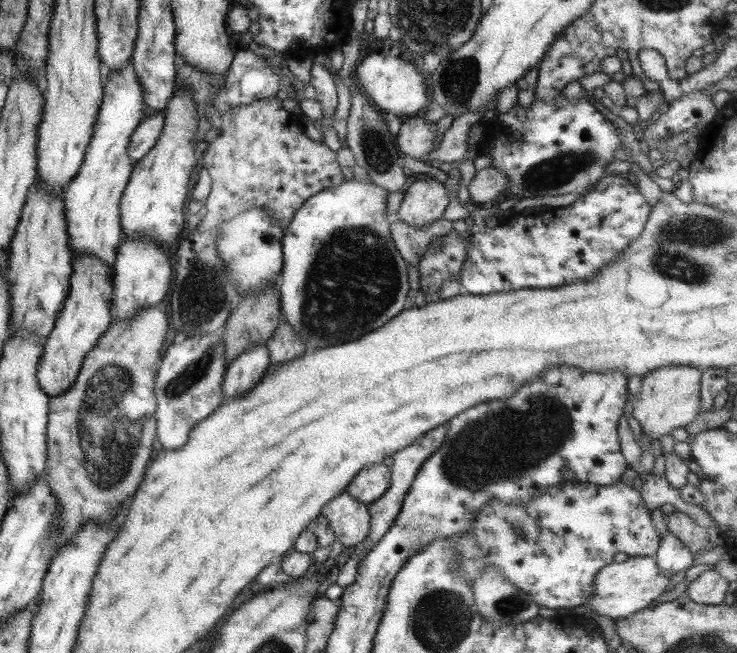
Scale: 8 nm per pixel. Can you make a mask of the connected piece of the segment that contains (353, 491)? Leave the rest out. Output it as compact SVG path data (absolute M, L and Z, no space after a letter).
M382 463L364 467L352 478L345 491L357 502L368 504L376 501L390 485L391 472Z

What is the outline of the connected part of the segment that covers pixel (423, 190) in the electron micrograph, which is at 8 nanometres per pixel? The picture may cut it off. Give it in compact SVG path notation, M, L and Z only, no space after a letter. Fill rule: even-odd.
M433 178L417 180L404 192L394 217L413 228L427 226L437 218L442 218L448 202L443 183Z

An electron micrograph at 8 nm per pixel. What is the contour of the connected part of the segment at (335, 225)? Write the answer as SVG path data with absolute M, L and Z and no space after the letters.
M355 178L350 180L343 180L339 186L321 190L313 197L307 198L295 212L293 218L283 231L283 238L281 238L282 261L281 272L278 276L277 291L279 292L279 310L280 320L287 322L293 332L297 334L297 340L301 340L305 344L306 350L313 350L313 348L325 348L325 346L335 346L345 342L353 342L361 338L364 334L369 334L369 331L377 330L386 322L389 322L393 316L399 314L405 306L405 296L408 292L409 285L407 280L406 262L401 258L401 254L397 252L395 244L390 234L390 217L386 212L386 197L387 192L384 189L378 188L373 182L360 182Z

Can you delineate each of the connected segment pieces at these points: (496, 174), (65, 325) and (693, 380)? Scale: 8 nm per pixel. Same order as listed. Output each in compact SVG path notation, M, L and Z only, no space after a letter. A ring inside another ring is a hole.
M491 167L475 171L467 187L469 203L496 204L501 200L502 194L507 188L507 175L503 171Z
M81 254L71 262L69 292L53 322L53 328L43 343L43 353L37 363L37 384L47 397L64 394L77 378L85 354L95 346L101 334L112 322L109 309L113 297L113 270L99 258Z
M665 366L649 371L641 378L641 388L632 405L631 416L639 423L640 434L652 440L670 435L673 429L685 427L700 413L701 369L691 366Z

